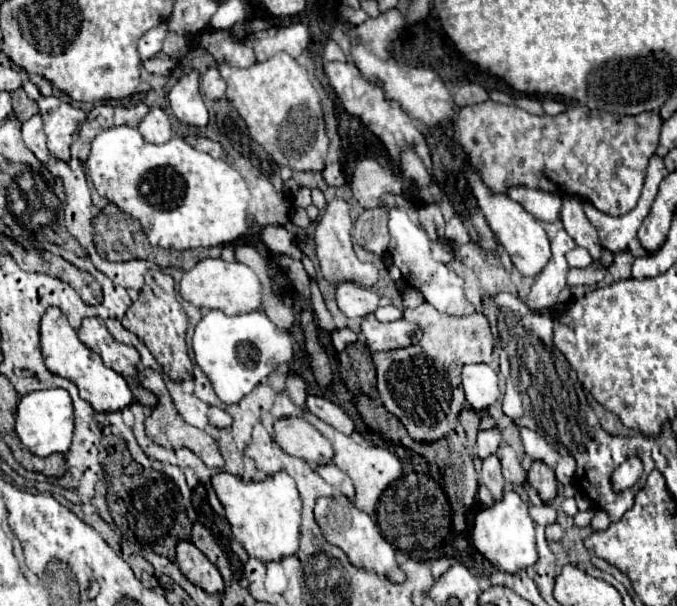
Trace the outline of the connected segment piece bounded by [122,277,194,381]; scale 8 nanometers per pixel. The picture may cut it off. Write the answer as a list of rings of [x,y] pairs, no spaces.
[[[148,277],[144,289],[140,291],[138,301],[134,301],[130,305],[130,309],[126,311],[122,325],[128,331],[132,331],[134,335],[138,335],[138,339],[144,341],[148,351],[156,357],[156,361],[170,375],[170,379],[174,379],[174,381],[192,379],[192,367],[194,365],[188,357],[188,347],[186,347],[188,317],[186,317],[182,305],[176,301],[174,289],[162,289],[152,277]]]

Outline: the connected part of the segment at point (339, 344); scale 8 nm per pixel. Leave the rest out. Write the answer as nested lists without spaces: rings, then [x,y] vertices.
[[[338,329],[332,333],[332,343],[336,347],[336,351],[344,351],[348,345],[352,345],[358,339],[358,335],[352,329]]]

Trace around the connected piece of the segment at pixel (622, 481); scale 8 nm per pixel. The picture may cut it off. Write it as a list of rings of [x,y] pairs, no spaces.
[[[638,457],[626,459],[614,473],[612,473],[612,489],[614,493],[620,493],[628,487],[632,487],[642,475],[642,461]]]

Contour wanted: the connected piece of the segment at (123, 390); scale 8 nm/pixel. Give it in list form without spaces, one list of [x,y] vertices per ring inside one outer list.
[[[50,307],[42,317],[40,345],[42,345],[42,357],[44,357],[44,363],[46,363],[48,371],[52,371],[54,375],[70,379],[78,387],[80,397],[84,401],[88,401],[94,411],[100,411],[100,413],[122,411],[124,407],[128,407],[134,401],[132,391],[128,389],[124,377],[118,375],[116,371],[112,371],[110,367],[104,367],[100,355],[94,353],[92,349],[88,349],[78,339],[76,329],[70,327],[66,315],[58,307]]]

